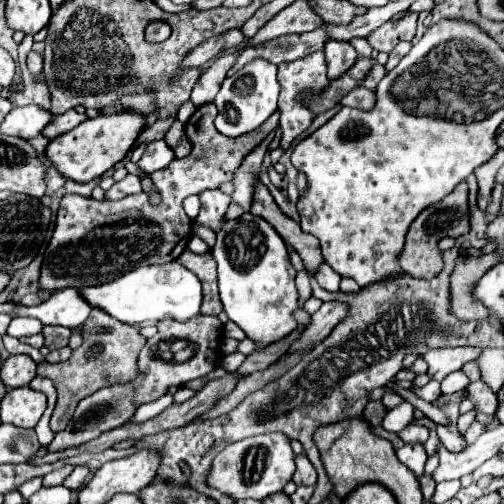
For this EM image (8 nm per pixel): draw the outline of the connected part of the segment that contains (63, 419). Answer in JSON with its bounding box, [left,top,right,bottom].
[37,307,147,433]

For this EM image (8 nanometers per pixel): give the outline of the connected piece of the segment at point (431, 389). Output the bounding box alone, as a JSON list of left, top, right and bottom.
[413,379,441,403]

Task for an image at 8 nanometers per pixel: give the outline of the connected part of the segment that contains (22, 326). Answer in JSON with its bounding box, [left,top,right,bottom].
[7,317,43,337]

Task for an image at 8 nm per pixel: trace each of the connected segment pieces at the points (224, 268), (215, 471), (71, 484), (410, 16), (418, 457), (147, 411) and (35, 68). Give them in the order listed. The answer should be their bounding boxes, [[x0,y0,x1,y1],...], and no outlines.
[[211,213,299,347],[207,433,295,499],[63,465,91,489],[367,11,419,53],[397,443,427,477],[127,394,173,423],[27,53,43,79]]

